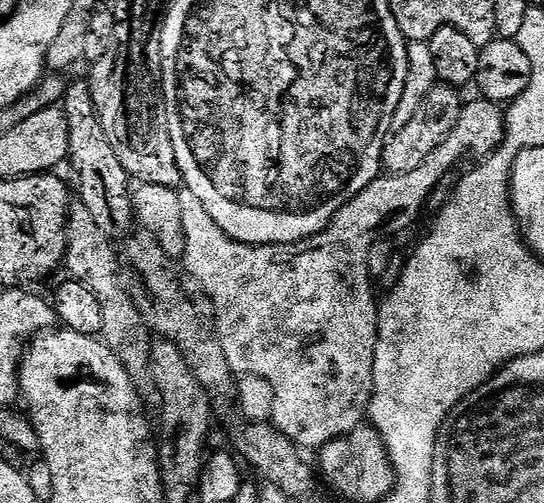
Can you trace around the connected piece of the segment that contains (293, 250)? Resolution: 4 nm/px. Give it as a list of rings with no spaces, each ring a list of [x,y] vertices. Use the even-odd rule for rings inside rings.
[[[483,99],[475,100],[470,102],[469,105],[467,102],[461,108],[458,121],[454,123],[450,135],[446,135],[446,139],[442,139],[442,143],[438,143],[438,147],[434,147],[434,151],[430,151],[430,155],[426,155],[426,160],[418,167],[414,167],[414,171],[388,173],[377,177],[357,197],[347,201],[320,232],[289,245],[247,245],[241,241],[230,239],[224,234],[222,227],[218,227],[218,223],[214,223],[214,219],[210,219],[210,211],[206,211],[206,207],[202,207],[202,203],[198,200],[198,195],[194,195],[194,191],[184,187],[178,192],[182,227],[186,230],[186,247],[182,258],[182,264],[185,266],[183,268],[190,275],[194,275],[194,279],[198,279],[198,283],[202,283],[206,295],[210,295],[210,299],[214,303],[216,308],[214,328],[216,336],[220,338],[222,343],[222,351],[226,351],[226,363],[230,363],[233,374],[245,377],[258,375],[262,379],[266,379],[270,383],[270,387],[274,387],[274,411],[272,412],[271,424],[275,425],[278,431],[282,431],[282,435],[286,435],[286,439],[290,439],[301,450],[309,451],[308,449],[313,449],[313,451],[319,451],[323,449],[326,443],[344,437],[351,429],[357,428],[365,420],[366,414],[369,412],[372,404],[372,392],[374,391],[374,355],[376,354],[376,340],[380,330],[380,314],[378,312],[378,297],[376,301],[375,295],[372,294],[374,279],[368,274],[368,252],[379,237],[388,237],[393,235],[392,233],[400,233],[403,229],[410,228],[419,219],[424,205],[426,209],[426,206],[431,202],[432,192],[445,184],[444,176],[463,157],[472,156],[476,157],[472,159],[483,159],[489,157],[494,150],[500,147],[504,139],[505,110],[497,102]]]

